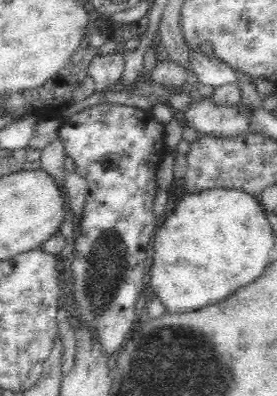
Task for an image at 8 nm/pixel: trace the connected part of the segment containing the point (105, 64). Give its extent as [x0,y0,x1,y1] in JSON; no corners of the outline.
[85,50,124,88]

